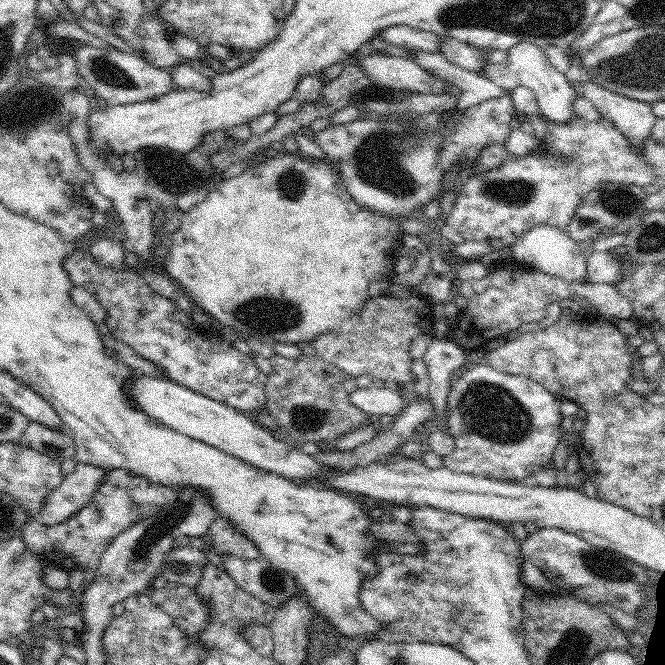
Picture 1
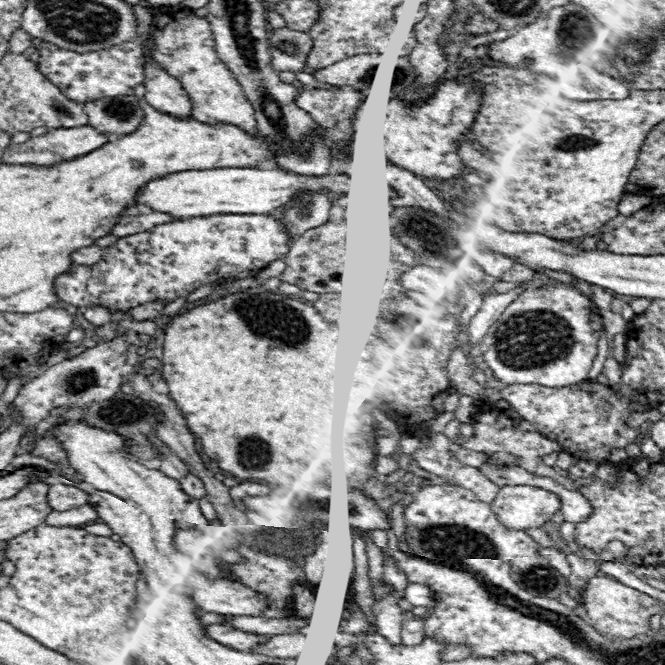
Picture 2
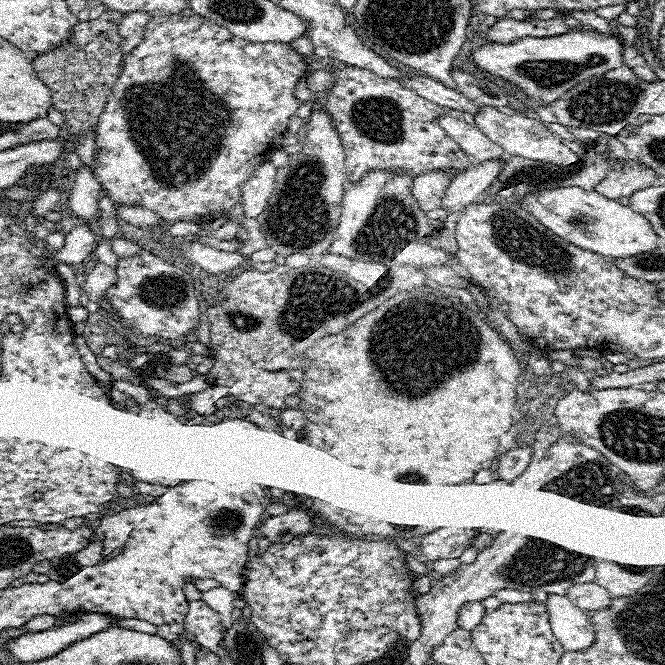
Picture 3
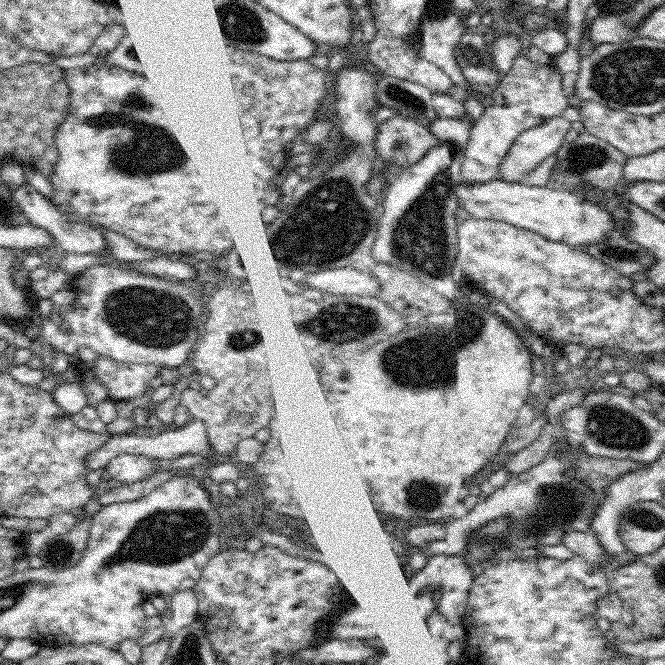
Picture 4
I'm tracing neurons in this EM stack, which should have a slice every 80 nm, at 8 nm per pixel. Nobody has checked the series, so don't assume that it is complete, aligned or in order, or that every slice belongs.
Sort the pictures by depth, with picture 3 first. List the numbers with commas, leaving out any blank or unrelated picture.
3, 4, 2, 1

